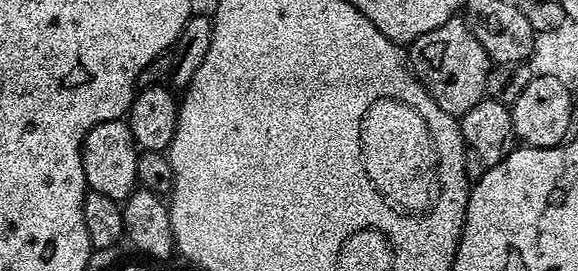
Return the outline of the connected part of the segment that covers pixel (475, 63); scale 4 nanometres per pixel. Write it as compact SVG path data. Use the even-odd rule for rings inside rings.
M453 18L442 22L438 30L430 30L412 41L410 67L434 102L438 102L446 114L459 118L470 110L470 106L478 106L478 102L485 99L486 78L494 65L486 50L482 50L482 42L478 42L468 28L467 19Z

